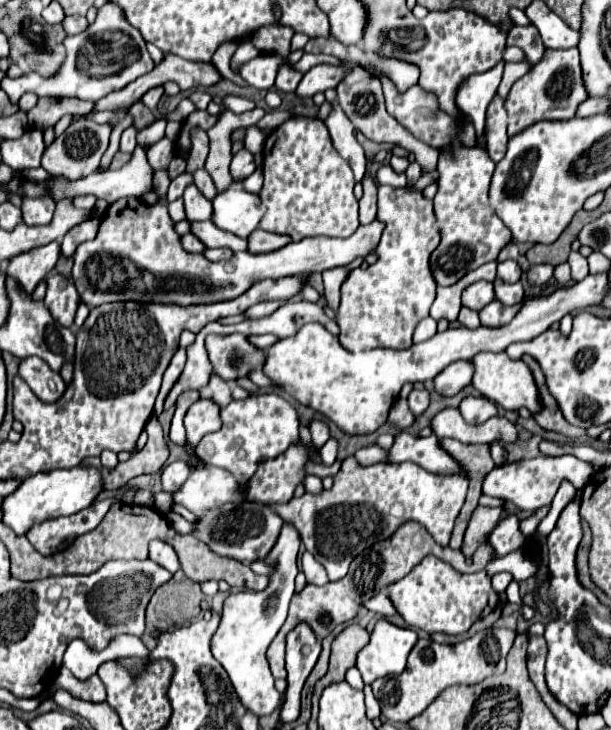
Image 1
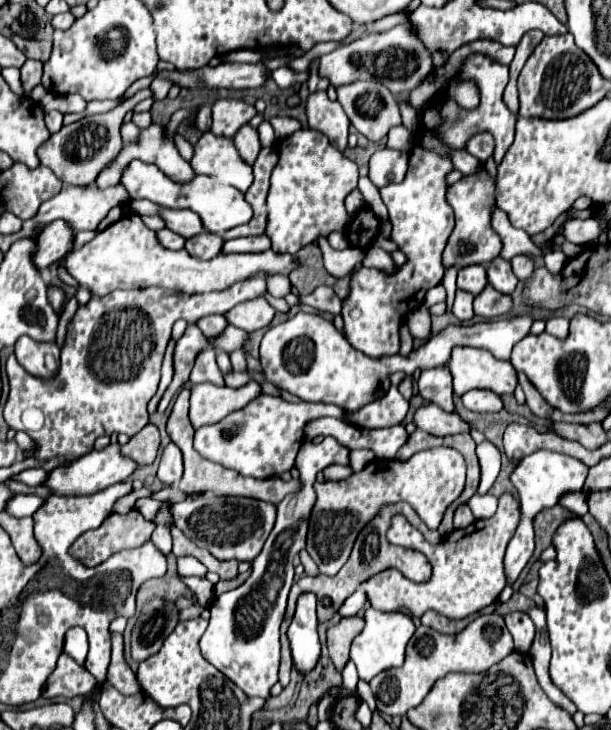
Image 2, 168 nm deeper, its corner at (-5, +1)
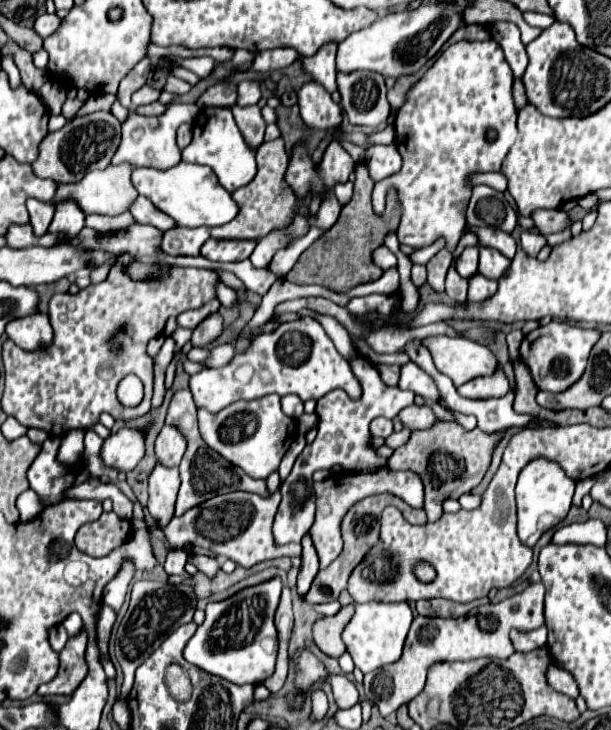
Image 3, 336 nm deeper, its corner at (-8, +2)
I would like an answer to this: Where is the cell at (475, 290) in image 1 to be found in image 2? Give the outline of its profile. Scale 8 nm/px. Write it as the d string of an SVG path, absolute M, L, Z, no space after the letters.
M470 265L458 271L458 289L476 295L482 293L486 285L488 285L488 277L484 265Z

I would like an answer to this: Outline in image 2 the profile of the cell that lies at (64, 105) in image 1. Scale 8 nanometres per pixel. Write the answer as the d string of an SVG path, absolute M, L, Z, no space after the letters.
M156 79L156 81L152 81L152 85L150 85L152 99L154 99L154 101L162 101L162 99L166 99L170 87L172 87L170 81L164 81L164 79Z

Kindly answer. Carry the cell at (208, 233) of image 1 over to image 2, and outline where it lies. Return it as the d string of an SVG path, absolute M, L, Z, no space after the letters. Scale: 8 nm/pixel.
M162 209L162 219L168 229L174 229L188 239L198 233L206 233L206 229L202 229L202 219L190 209Z

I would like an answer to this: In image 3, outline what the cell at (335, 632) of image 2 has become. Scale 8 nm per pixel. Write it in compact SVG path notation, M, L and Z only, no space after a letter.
M353 604L341 606L341 610L335 616L319 618L313 624L313 640L321 648L321 652L325 652L327 656L339 658L345 652L345 644L341 640L341 632L349 624L349 620L353 616L353 608L355 608Z

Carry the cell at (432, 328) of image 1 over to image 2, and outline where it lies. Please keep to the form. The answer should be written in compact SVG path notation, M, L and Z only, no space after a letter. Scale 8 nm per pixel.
M418 307L416 311L412 311L408 315L408 329L410 329L410 335L412 339L416 341L424 341L430 337L432 333L432 319L430 319L430 313L428 313L428 307Z

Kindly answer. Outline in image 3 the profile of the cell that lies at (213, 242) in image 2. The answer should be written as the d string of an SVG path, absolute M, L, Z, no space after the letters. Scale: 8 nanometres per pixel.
M175 226L161 236L161 250L171 256L199 256L199 248L209 238L207 228Z

